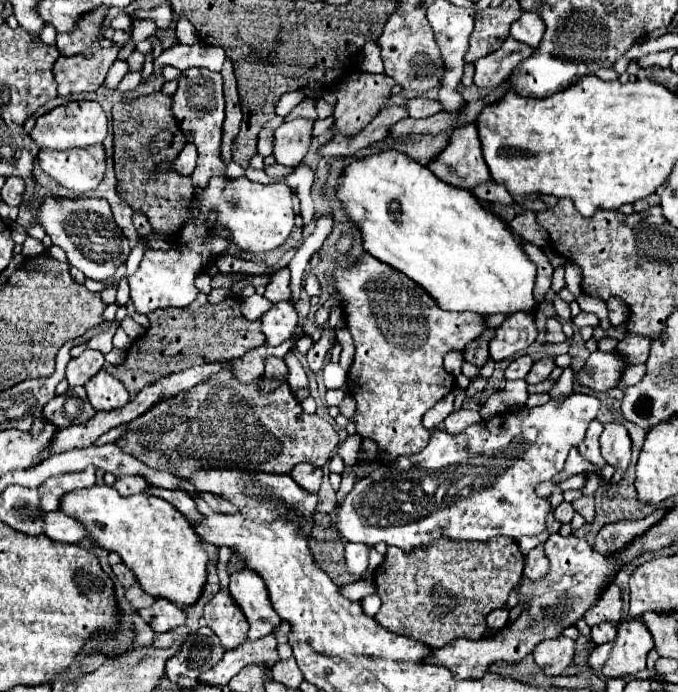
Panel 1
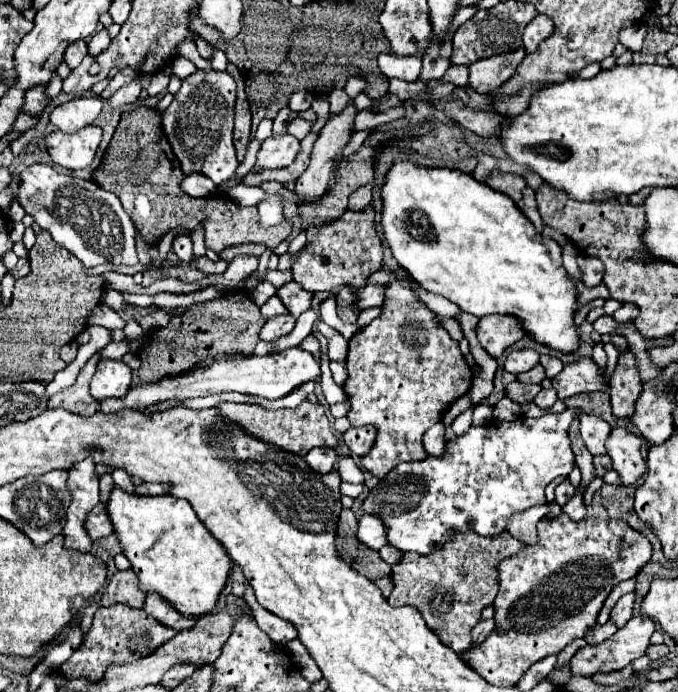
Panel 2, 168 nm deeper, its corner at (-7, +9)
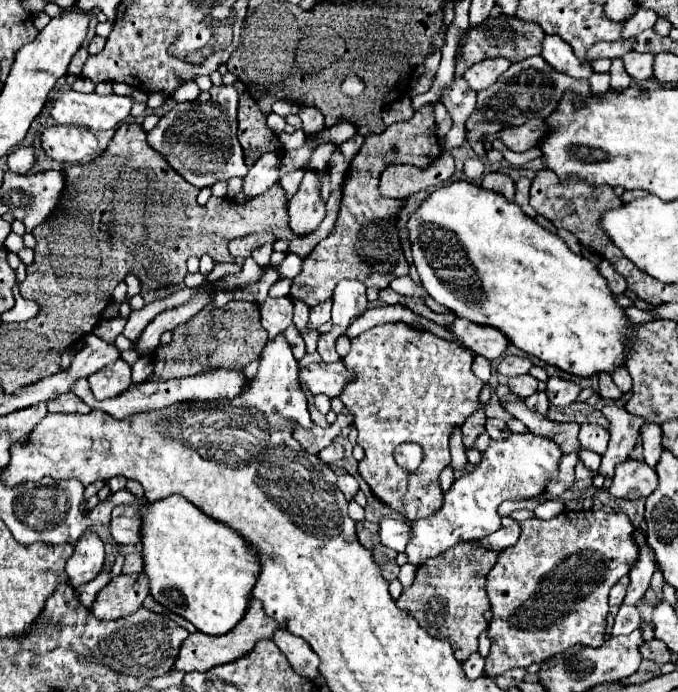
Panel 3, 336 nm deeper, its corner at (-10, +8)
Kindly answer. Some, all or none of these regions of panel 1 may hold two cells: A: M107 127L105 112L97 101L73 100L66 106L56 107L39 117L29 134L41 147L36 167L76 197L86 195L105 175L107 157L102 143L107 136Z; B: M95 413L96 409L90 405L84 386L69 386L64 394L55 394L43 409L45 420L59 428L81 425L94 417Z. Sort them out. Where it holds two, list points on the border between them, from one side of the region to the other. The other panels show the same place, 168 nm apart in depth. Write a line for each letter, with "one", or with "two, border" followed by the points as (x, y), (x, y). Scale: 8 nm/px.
A: two, border (101, 144), (88, 144), (63, 150), (41, 148)
B: one

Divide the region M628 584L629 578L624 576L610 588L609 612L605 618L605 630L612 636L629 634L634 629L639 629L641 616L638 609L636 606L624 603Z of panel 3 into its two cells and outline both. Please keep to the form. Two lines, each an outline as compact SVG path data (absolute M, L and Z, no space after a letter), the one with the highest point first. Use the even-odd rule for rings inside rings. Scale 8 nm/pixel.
M624 576L618 580L609 592L609 612L605 618L606 633L611 634L611 629L614 623L615 615L618 613L620 605L624 602L625 595L629 584L628 576Z
M623 602L618 609L618 613L615 615L611 635L629 634L632 633L634 629L639 629L638 626L641 622L641 616L638 612L636 606L627 605L627 603Z

